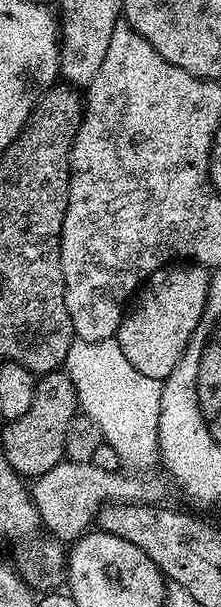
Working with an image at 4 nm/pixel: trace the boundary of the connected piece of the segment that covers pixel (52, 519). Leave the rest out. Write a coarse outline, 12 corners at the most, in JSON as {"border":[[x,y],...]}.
{"border":[[65,459],[31,481],[41,525],[61,542],[105,504],[149,499],[140,474]]}

